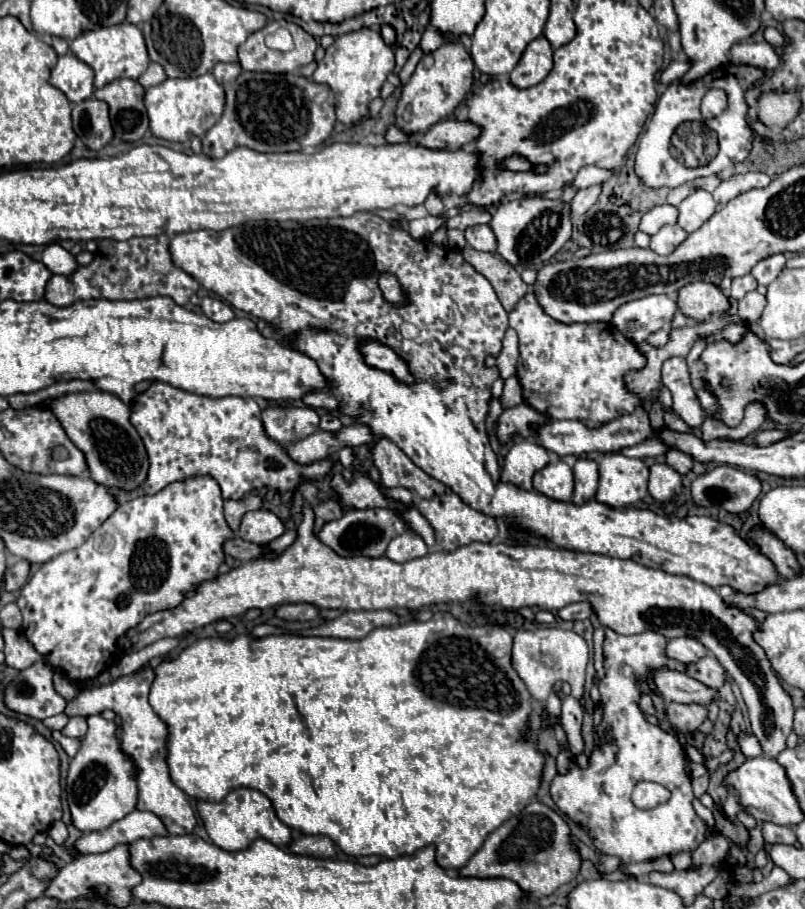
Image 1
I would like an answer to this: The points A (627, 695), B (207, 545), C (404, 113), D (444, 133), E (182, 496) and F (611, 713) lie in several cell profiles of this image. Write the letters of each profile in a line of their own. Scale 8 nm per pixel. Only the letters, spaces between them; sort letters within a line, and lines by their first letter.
A F
B E
C
D

